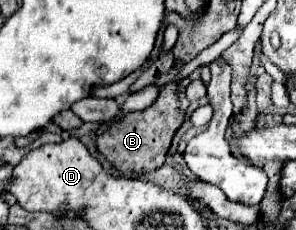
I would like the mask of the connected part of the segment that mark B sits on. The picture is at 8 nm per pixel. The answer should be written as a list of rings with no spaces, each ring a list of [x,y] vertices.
[[[176,81],[162,85],[158,99],[148,109],[128,113],[120,123],[116,123],[114,127],[110,127],[106,133],[102,133],[98,137],[98,141],[96,141],[98,149],[114,165],[114,169],[120,171],[120,175],[128,175],[128,173],[136,173],[136,171],[150,173],[150,171],[162,167],[168,147],[172,143],[172,137],[184,121],[184,113],[178,109],[176,89],[178,89]]]

